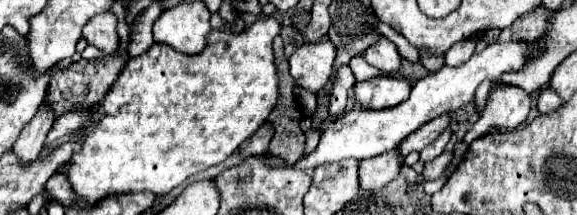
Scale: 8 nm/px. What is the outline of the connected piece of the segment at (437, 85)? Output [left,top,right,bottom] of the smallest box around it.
[261,40,543,174]

